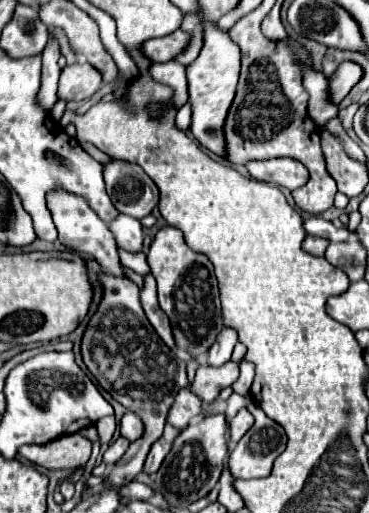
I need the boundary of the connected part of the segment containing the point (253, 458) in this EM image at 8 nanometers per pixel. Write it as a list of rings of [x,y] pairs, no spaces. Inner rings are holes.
[[[251,399],[247,403],[247,411],[251,415],[261,415],[261,417],[255,417],[255,423],[253,427],[241,437],[241,441],[235,445],[231,457],[229,457],[229,467],[231,467],[231,473],[237,477],[237,479],[259,479],[259,477],[269,477],[271,475],[271,469],[273,469],[273,461],[277,459],[277,455],[283,453],[285,445],[287,445],[287,435],[285,435],[285,429],[275,423],[273,419],[269,419],[263,409]]]

